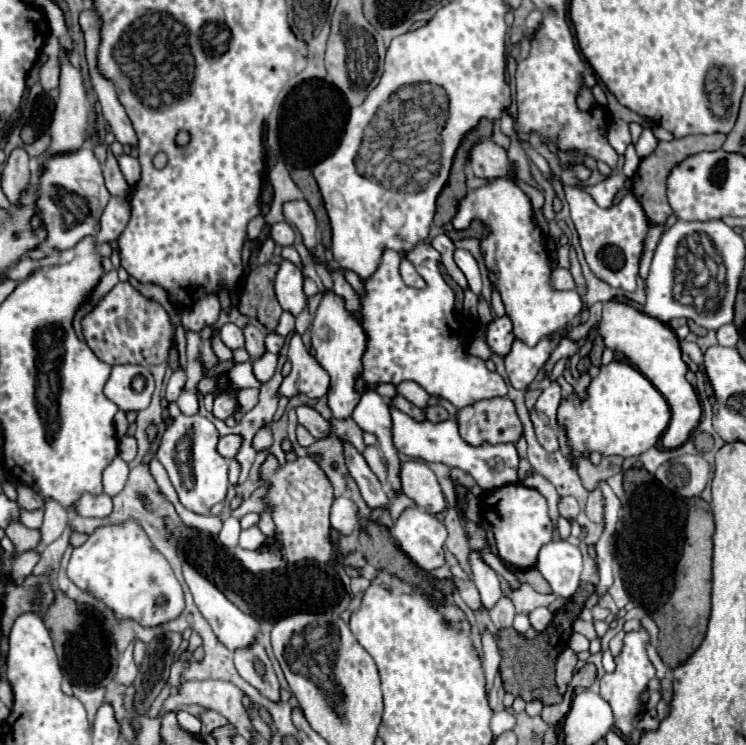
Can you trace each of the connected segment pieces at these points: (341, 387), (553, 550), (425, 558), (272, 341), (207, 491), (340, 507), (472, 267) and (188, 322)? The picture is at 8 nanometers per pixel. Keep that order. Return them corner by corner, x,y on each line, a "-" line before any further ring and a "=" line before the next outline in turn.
326,291
312,321
312,347
316,351
318,363
330,375
330,389
326,397
334,419
348,419
362,397
362,393
356,389
356,381
360,379
360,357
364,355
366,341
368,339
360,323
344,309
342,299
332,291
=
550,541
540,547
534,567
550,583
556,595
570,599
580,583
582,555
580,549
568,541
=
408,507
402,511
392,527
392,537
406,553
406,557
426,573
446,563
446,527
442,521
438,521
434,515
426,513
420,507
=
270,333
270,335
266,337
266,351
270,351
270,353
280,353
280,349
284,347
284,343
286,343
286,337
282,337
282,335
278,335
278,333
=
170,403
168,411
172,417
172,423
160,435
156,459
168,471
168,477
178,493
180,503
188,511
208,513
214,505
222,503
228,493
228,459
216,453
220,433
214,427
214,423
202,415
192,415
192,417
182,415
176,403
=
342,495
334,499
332,505
332,513
330,513
330,523
336,531
340,531
342,535
352,533
352,529
358,523
358,507
352,501
350,495
=
456,249
454,261
456,261
456,265
464,271
464,275
466,275
468,283
470,283
470,289
472,289
476,295
480,295
480,291
482,291
482,279
480,279
478,263
476,263
476,259
472,257
472,253
466,251
466,249
=
206,295
194,307
190,307
182,313
182,325
184,325
184,329
200,331
204,327
212,327
218,319
218,313
220,313
218,297

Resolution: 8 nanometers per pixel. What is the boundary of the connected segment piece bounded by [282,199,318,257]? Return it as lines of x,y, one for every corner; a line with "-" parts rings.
304,199
288,201
288,203
284,203
282,211
284,211
286,221
292,223
300,231
306,249
314,257
314,247
318,243
318,233
316,233
318,231
318,225
316,225
316,217
314,217
308,201
304,201

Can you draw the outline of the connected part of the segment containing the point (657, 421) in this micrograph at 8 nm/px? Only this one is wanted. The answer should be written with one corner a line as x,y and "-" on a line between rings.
618,361
600,367
598,377
590,381
584,401
578,401
576,395
572,395
558,407
558,423
566,427
568,443
576,459
580,459
584,451
600,451
602,455
620,455
620,457
640,455
642,451
648,451
650,447
658,445
660,435
668,427
668,421
670,421
670,407
666,399
658,393
658,389
630,363
618,363

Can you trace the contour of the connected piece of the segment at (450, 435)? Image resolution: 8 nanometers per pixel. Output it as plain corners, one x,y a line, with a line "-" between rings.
390,407
390,417
392,417
392,441
398,453
404,453
414,459
424,459
424,461
438,461
444,463
452,469
464,469
480,489
490,493
492,489
500,489
510,483
518,483
518,453
512,443
502,443
502,445
480,445
472,447
462,437
458,435
458,425
454,419
446,419
440,423
432,423
428,419
424,421
412,421
406,413
400,413
396,407

